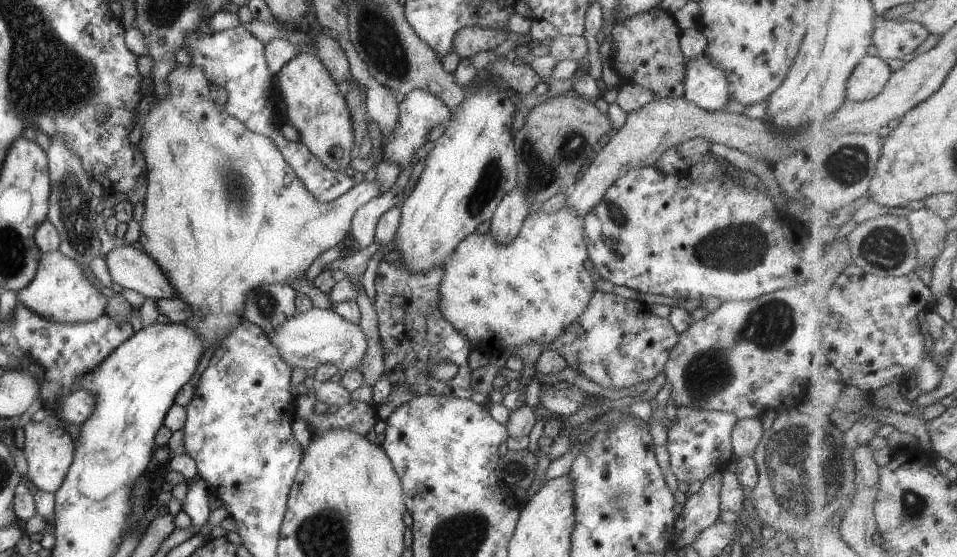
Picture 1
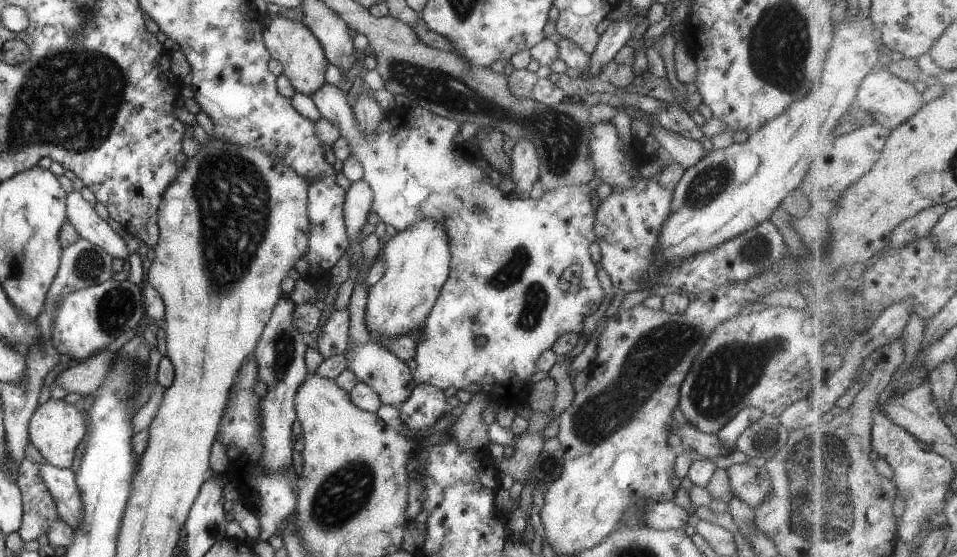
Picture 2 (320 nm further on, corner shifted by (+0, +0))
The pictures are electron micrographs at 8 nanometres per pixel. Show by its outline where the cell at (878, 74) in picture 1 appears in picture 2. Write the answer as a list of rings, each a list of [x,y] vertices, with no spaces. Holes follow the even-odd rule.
[[[885,69],[873,72],[862,82],[858,92],[856,107],[871,114],[873,121],[881,123],[885,128],[896,129],[906,120],[909,120],[917,111],[920,111],[927,103],[923,100],[922,89],[912,85],[906,80],[901,80],[891,71]]]

